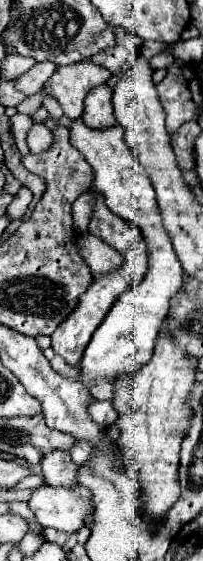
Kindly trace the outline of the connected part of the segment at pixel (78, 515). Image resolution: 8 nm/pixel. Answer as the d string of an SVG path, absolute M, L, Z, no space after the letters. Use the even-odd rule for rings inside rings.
M42 485L30 495L28 507L40 525L70 533L86 523L94 505L92 493L82 485L72 489Z

